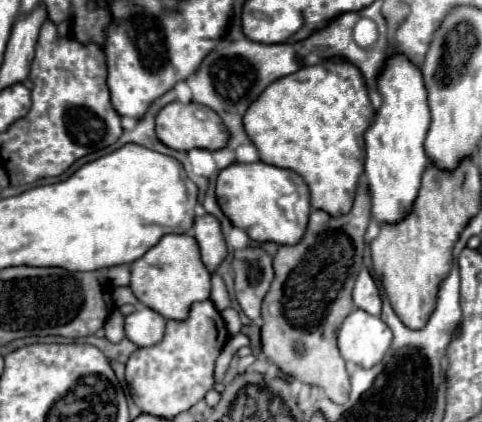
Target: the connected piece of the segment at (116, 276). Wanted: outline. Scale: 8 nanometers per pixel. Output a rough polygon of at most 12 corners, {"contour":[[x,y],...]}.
{"contour":[[127,264],[113,266],[105,274],[113,286],[129,286]]}

